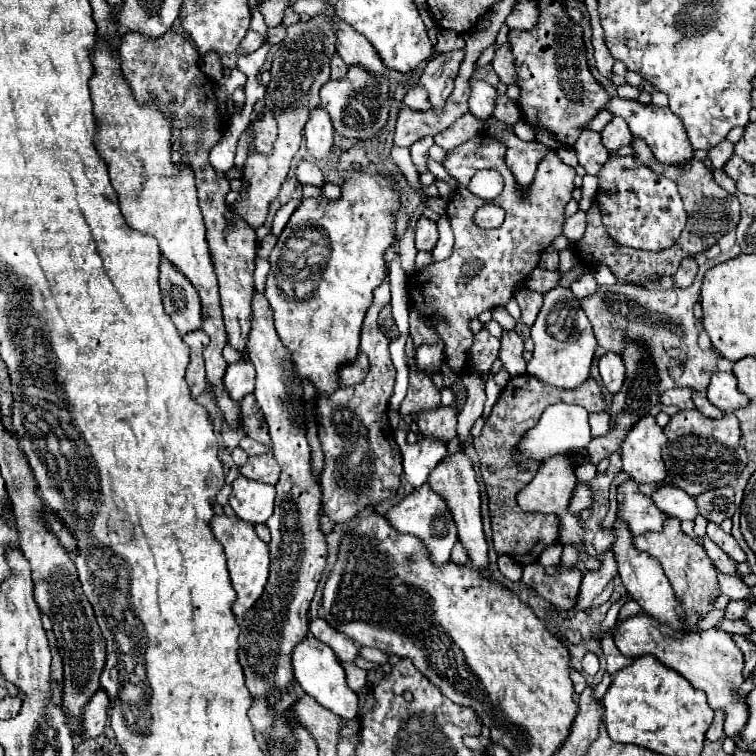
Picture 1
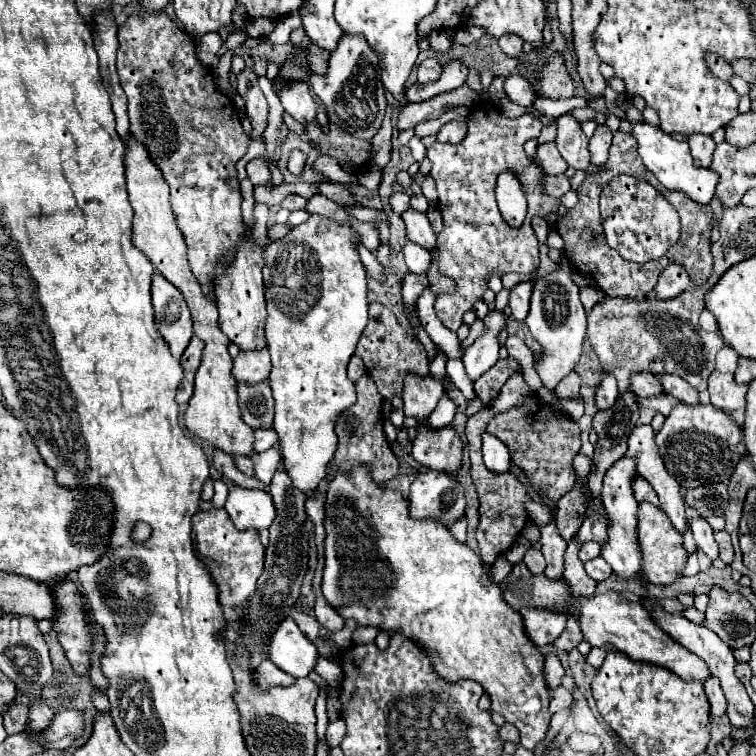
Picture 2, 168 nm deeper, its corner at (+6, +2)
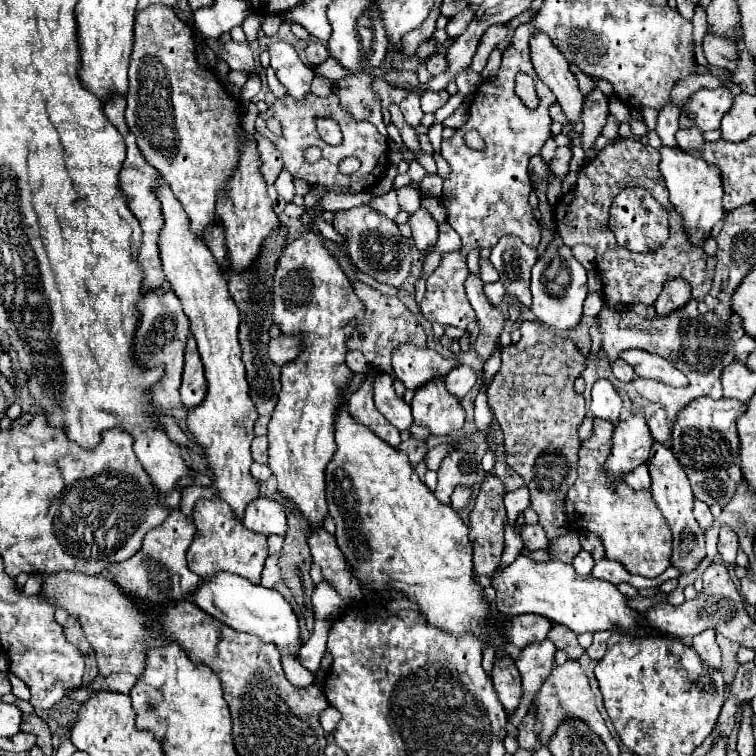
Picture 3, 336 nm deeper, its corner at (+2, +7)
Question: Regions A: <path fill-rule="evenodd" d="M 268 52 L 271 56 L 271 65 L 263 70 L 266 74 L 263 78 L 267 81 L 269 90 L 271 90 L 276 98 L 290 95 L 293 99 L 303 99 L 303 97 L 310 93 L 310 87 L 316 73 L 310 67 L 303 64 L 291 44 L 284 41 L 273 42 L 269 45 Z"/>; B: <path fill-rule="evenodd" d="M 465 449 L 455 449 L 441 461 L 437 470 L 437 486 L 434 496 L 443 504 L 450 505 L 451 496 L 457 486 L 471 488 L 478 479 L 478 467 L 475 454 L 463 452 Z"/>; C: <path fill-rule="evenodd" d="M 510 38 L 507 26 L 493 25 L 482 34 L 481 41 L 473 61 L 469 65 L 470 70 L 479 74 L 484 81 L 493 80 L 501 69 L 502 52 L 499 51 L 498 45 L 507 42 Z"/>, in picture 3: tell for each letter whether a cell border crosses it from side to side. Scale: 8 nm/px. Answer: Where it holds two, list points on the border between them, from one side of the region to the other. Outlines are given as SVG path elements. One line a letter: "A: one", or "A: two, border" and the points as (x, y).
A: two, border (270, 65), (276, 79), (283, 86), (286, 94)
B: one
C: two, border (497, 47), (490, 52), (480, 75)

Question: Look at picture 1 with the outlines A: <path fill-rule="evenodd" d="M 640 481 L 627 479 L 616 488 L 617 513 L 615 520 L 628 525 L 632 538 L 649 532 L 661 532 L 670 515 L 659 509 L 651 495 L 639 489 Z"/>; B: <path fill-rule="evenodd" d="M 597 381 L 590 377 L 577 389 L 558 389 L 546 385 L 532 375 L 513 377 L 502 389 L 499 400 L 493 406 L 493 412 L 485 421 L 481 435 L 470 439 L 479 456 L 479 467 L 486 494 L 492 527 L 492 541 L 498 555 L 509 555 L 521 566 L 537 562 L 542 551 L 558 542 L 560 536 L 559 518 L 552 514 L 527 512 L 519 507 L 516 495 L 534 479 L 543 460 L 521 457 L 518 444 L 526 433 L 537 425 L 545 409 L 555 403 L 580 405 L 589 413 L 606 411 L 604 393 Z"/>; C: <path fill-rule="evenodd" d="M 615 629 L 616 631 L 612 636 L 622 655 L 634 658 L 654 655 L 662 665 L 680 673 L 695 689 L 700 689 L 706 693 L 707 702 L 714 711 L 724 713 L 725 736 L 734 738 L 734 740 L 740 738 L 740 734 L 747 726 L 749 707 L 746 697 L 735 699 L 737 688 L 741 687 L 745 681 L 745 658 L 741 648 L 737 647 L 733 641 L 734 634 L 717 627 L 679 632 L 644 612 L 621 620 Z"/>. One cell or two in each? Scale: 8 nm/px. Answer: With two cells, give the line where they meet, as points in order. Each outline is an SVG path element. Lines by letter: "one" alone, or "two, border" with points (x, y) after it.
A: one
B: one
C: one

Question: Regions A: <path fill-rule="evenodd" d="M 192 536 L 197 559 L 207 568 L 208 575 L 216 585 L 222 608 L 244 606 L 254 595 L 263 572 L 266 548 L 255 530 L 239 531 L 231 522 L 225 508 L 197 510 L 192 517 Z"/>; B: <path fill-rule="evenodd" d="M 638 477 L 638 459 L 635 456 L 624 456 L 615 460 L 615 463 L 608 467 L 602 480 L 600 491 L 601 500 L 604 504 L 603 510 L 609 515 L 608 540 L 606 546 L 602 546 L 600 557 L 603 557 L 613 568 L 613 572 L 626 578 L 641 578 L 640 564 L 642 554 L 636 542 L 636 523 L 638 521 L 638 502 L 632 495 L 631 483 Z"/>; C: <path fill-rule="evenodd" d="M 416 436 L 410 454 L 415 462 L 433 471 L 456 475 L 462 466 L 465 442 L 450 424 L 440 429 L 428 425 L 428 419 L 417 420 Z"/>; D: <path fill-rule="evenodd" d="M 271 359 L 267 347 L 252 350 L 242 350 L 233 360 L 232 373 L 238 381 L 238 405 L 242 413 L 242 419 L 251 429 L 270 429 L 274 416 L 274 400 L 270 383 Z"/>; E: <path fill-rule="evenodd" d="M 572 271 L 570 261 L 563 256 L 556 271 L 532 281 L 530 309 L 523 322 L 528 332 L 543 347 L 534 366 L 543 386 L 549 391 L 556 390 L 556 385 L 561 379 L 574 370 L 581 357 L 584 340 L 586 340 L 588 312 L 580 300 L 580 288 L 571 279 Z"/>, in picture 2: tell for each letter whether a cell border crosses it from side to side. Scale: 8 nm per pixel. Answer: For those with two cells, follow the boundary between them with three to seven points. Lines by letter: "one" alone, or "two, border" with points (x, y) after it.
A: one
B: one
C: one
D: two, border (267, 380), (254, 382), (243, 380), (238, 382)
E: one

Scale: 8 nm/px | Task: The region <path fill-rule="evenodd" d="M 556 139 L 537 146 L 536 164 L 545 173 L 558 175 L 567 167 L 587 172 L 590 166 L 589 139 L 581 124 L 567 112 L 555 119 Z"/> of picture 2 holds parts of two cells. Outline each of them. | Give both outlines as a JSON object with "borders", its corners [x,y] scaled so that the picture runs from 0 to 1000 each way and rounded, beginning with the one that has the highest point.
{"borders":[[[[750,148],[734,157],[734,193],[750,220],[776,228],[780,220],[779,184],[769,171],[769,164],[755,149]]],[[[733,188],[720,189],[710,193],[709,217],[721,229],[738,231],[749,226],[750,214],[741,205]]]]}

